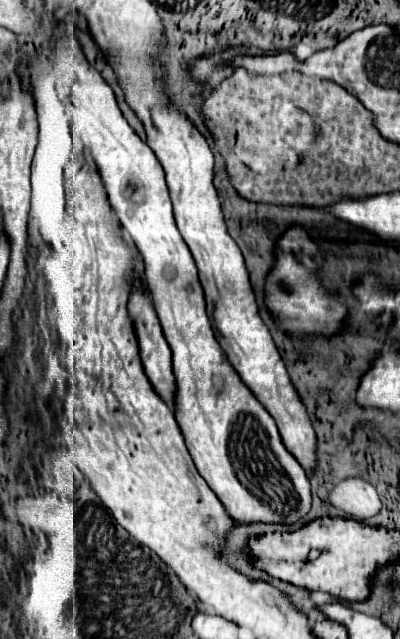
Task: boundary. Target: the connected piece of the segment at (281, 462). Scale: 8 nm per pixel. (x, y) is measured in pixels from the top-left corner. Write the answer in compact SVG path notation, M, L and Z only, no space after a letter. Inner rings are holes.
M82 52L76 56L76 80L70 102L74 106L78 138L92 154L116 218L146 264L144 278L152 302L146 288L140 286L132 292L128 304L140 342L140 358L156 394L170 408L172 390L176 390L176 422L200 476L218 494L228 516L238 524L298 522L312 506L310 478L284 448L274 418L244 386L216 342L206 316L204 290L194 258L172 216L164 170L150 146L124 120L112 88L88 64ZM172 362L176 378L172 378Z

